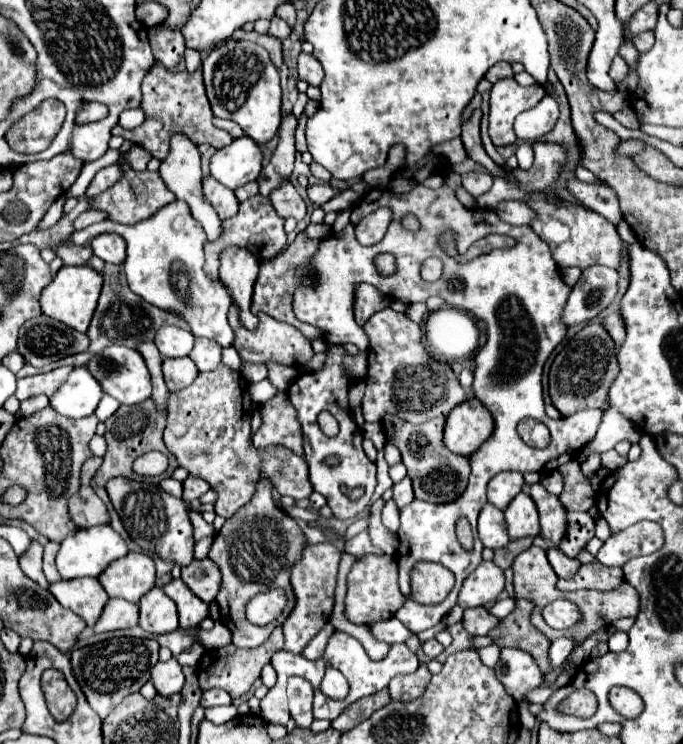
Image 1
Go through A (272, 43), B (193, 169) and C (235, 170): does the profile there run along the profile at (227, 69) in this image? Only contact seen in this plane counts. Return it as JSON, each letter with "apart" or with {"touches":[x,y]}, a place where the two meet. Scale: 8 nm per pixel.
{"A":{"touches":[258,45]},"B":"apart","C":{"touches":[252,139]}}

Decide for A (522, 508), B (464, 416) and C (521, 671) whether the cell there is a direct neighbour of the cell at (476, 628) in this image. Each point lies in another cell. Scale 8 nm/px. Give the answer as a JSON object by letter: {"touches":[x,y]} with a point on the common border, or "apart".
{"A":"apart","B":"apart","C":"apart"}

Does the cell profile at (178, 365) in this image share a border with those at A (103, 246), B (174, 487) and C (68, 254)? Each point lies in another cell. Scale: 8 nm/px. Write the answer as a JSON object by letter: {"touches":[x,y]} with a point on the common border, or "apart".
{"A":"apart","B":"apart","C":"apart"}

